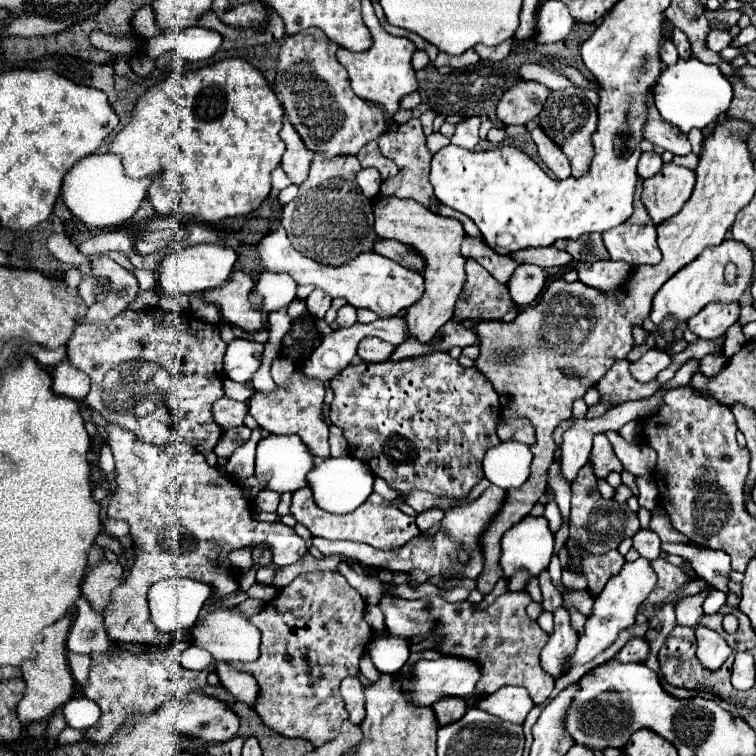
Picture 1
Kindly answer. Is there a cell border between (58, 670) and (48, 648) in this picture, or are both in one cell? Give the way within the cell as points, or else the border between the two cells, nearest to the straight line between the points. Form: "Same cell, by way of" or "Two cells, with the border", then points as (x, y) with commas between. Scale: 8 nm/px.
Same cell, by way of (54, 660)

